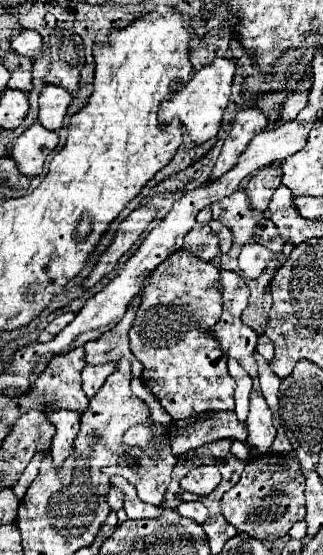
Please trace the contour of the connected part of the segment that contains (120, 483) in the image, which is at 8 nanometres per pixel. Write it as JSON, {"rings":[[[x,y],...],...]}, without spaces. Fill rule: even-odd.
{"rings":[[[114,476],[110,482],[114,488],[124,492],[124,510],[128,518],[158,518],[160,516],[160,508],[140,502],[140,498],[136,496],[136,488],[126,478]]]}

